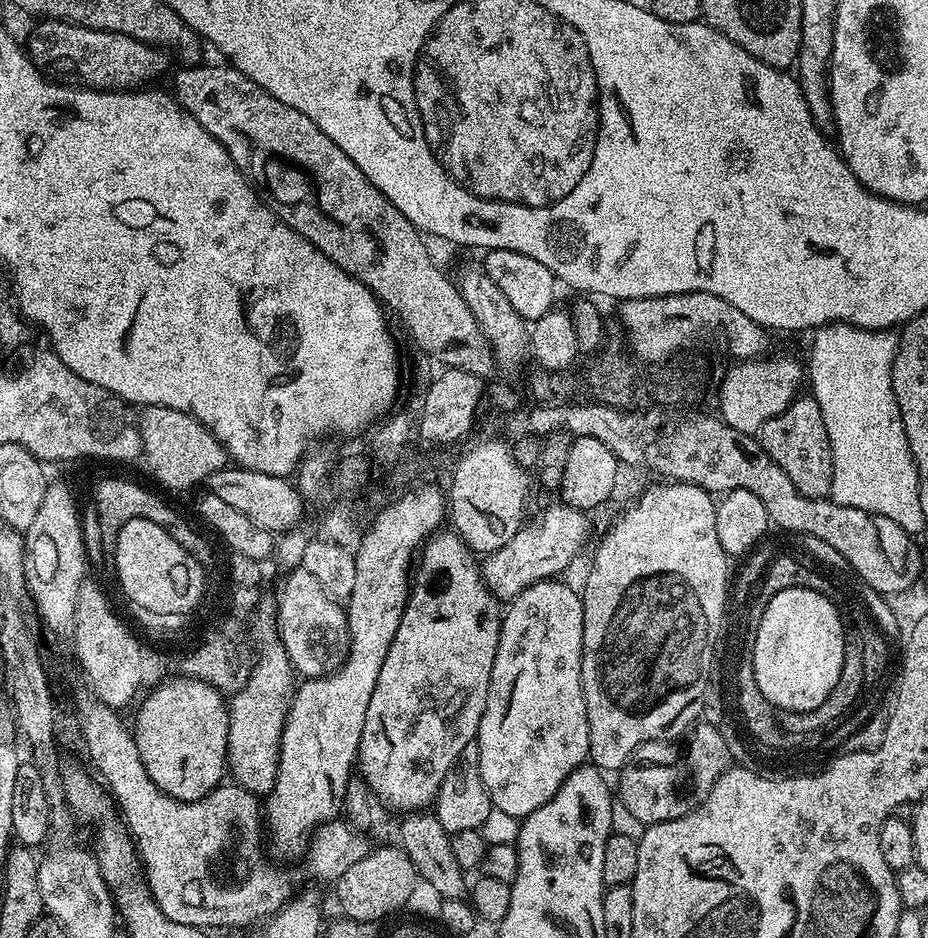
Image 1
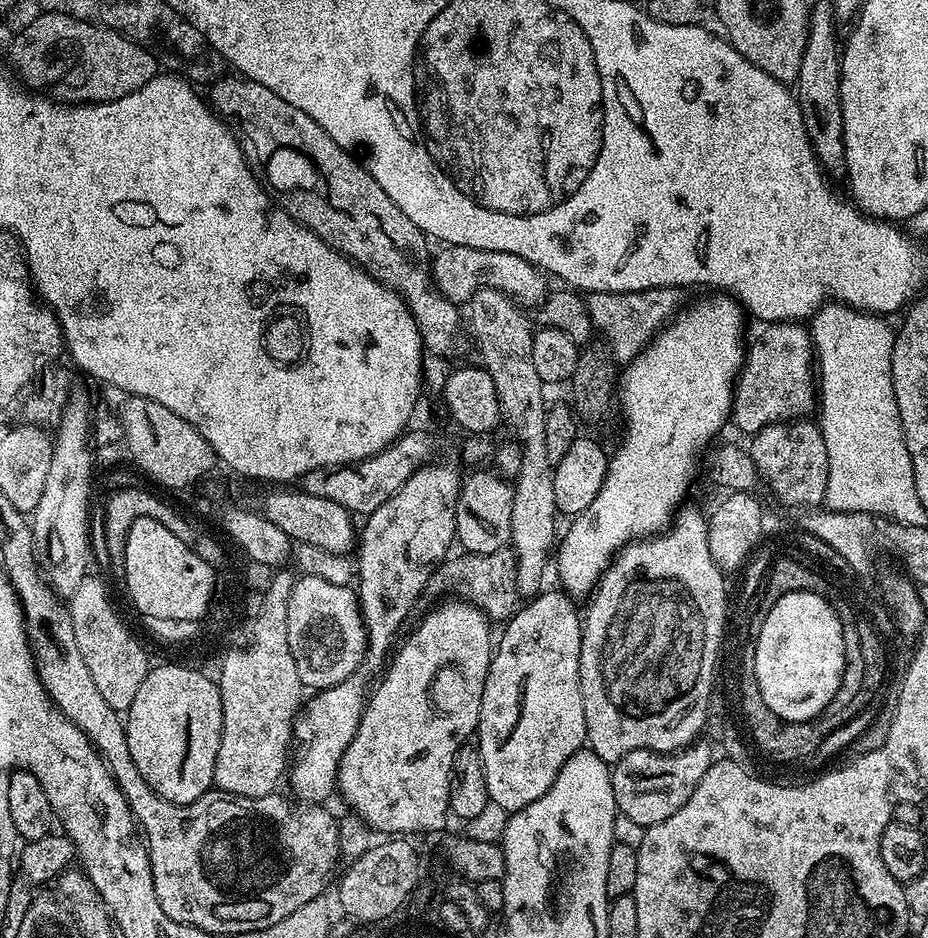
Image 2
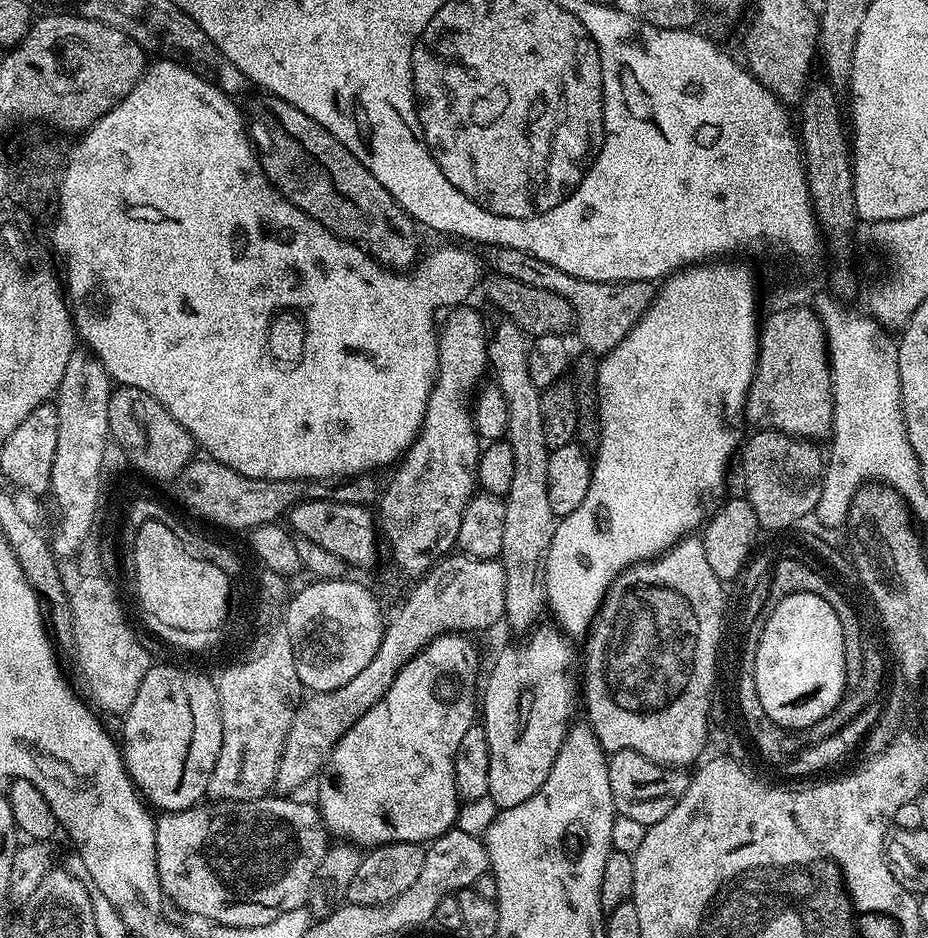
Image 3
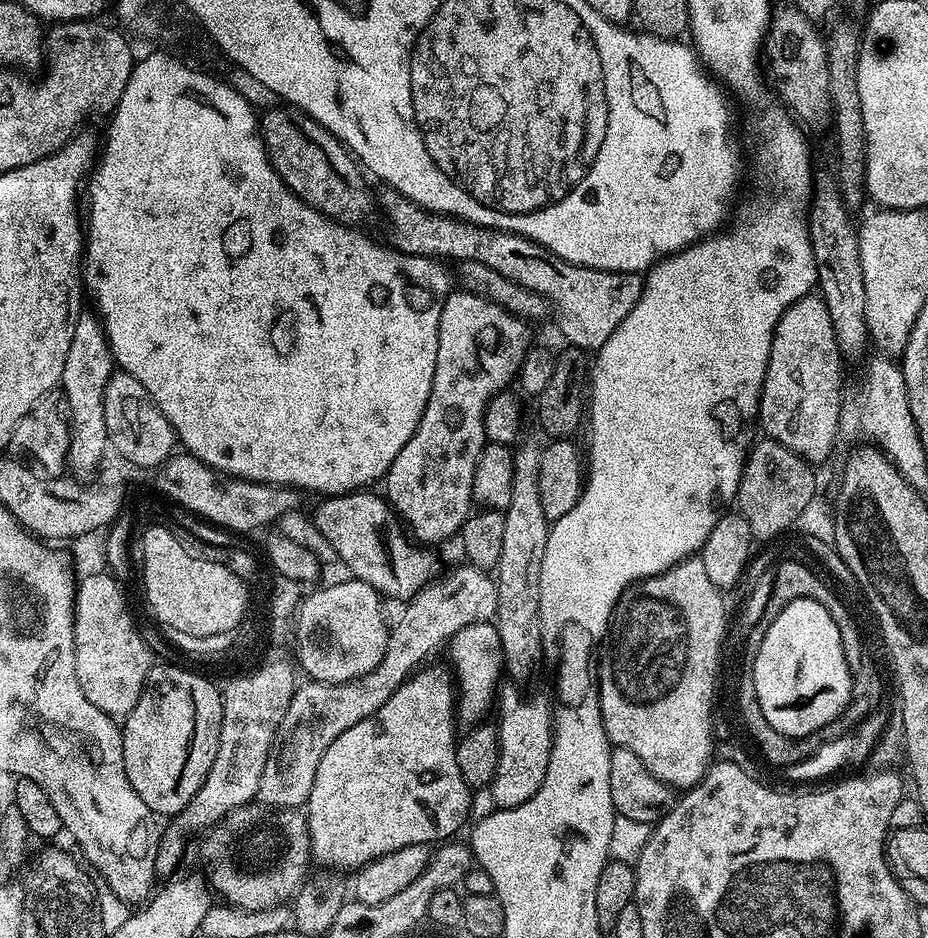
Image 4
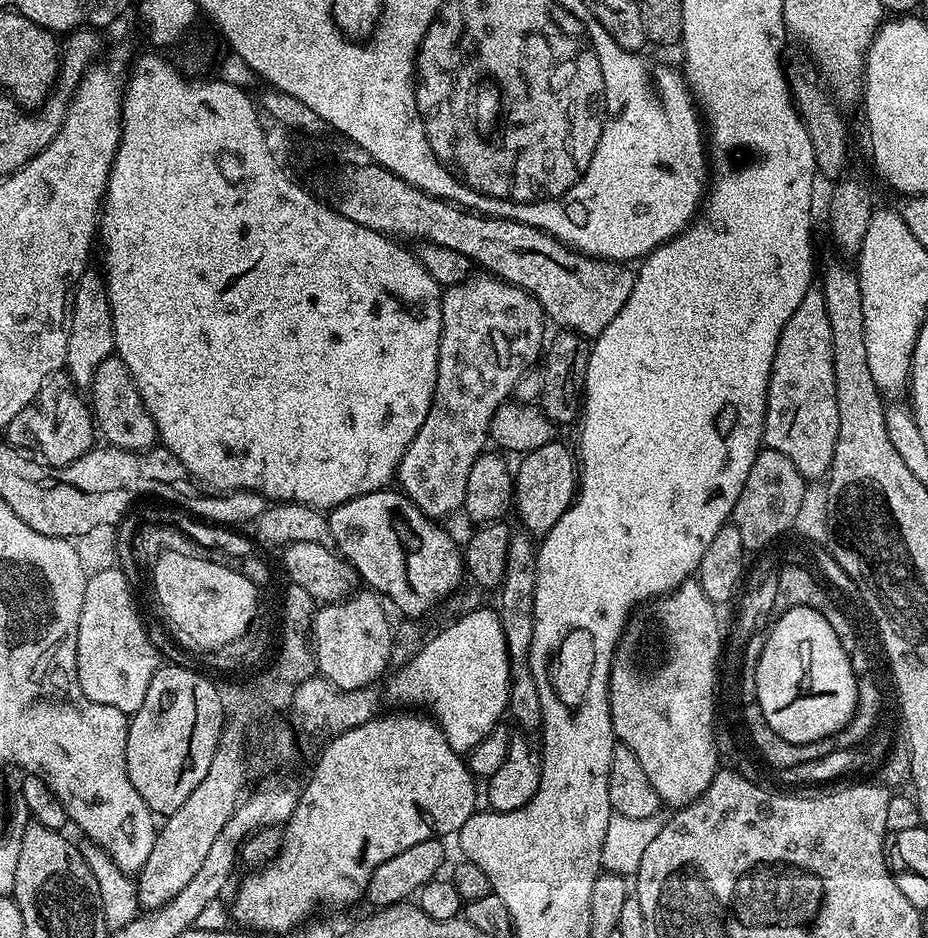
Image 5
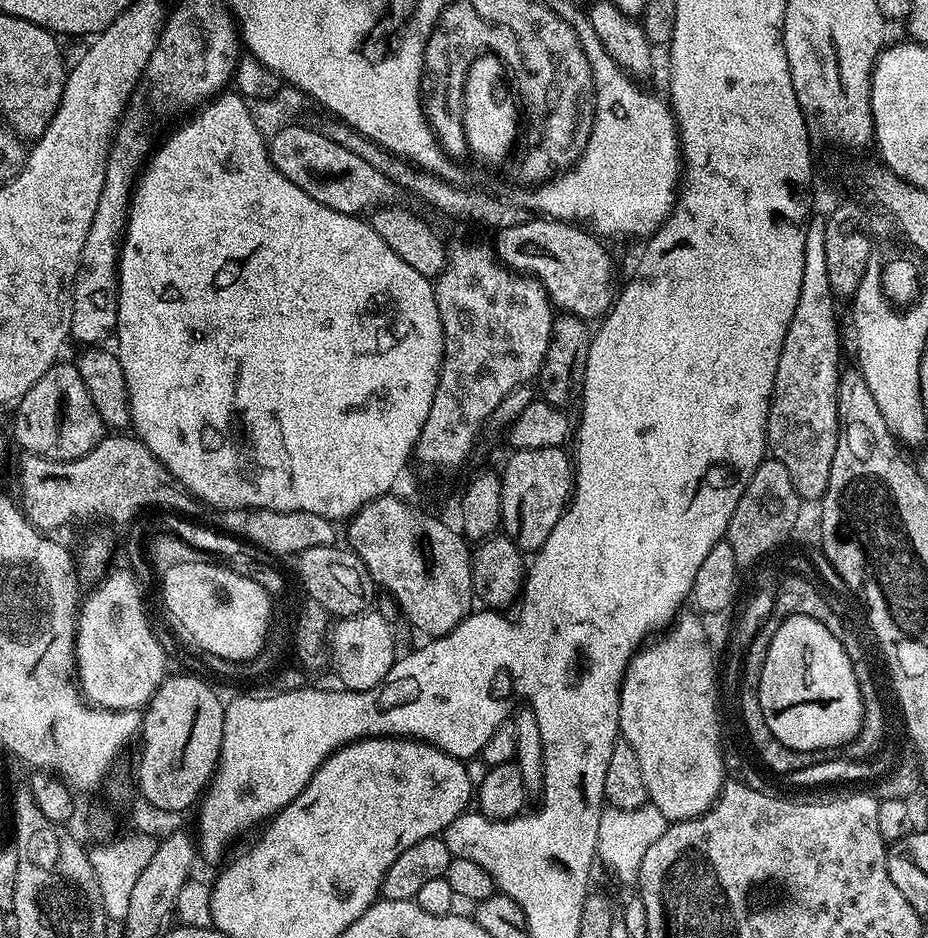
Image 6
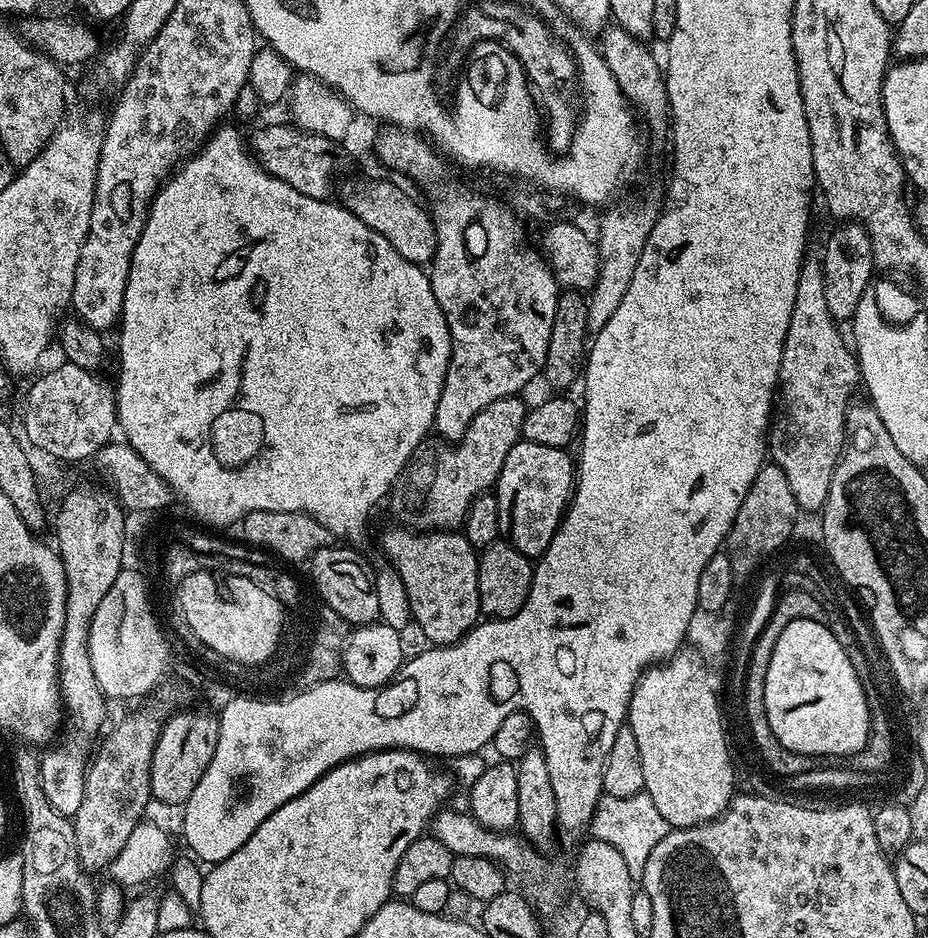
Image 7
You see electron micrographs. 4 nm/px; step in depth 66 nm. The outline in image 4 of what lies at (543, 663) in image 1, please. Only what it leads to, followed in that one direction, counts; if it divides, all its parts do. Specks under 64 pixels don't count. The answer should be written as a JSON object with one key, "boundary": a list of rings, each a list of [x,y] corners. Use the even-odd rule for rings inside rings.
{"boundary":[[[508,684],[499,689],[498,704],[500,700],[500,720],[496,724],[496,733],[500,743],[500,753],[498,754],[498,770],[494,774],[490,785],[492,797],[500,810],[520,810],[527,805],[528,799],[542,786],[546,778],[546,766],[550,766],[550,750],[552,749],[552,717],[554,715],[553,705],[548,705],[548,700],[542,693],[536,692],[533,696],[524,696],[515,688]]]}

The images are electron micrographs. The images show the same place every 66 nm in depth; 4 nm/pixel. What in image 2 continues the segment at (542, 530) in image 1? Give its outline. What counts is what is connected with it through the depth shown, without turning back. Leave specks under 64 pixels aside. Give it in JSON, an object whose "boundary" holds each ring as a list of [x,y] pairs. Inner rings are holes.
{"boundary":[[[511,547],[499,548],[490,554],[453,555],[439,565],[434,576],[434,584],[445,588],[445,593],[455,594],[459,599],[468,601],[475,608],[481,608],[489,621],[504,622],[515,613],[518,607],[518,593],[516,591],[516,554]]]}

